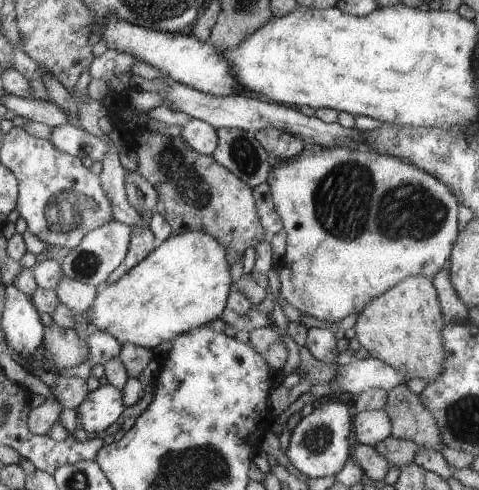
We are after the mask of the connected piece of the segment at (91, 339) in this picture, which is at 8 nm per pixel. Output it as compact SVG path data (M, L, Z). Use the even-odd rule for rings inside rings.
M92 331L88 335L87 345L89 348L87 359L78 366L63 370L60 376L80 377L86 380L91 375L94 365L102 364L104 366L112 359L120 360L121 345L106 333Z

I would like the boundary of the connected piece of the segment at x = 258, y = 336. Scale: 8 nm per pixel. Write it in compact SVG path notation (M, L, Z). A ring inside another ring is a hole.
M269 327L254 329L249 332L249 343L265 358L272 370L282 370L288 360L288 348L278 333Z

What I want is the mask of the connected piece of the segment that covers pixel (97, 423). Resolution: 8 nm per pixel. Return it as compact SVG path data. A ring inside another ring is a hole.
M100 385L77 406L79 426L91 436L99 436L114 424L126 408L122 391L114 385Z

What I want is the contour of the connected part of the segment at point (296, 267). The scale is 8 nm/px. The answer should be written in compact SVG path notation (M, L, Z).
M303 146L303 149L294 156L274 158L271 163L270 174L267 178L271 197L277 216L282 219L283 231L287 234L287 245L284 257L276 266L281 282L280 296L287 300L300 313L313 316L316 320L325 323L340 322L349 314L360 314L377 296L384 294L405 278L414 275L433 278L442 268L450 267L450 255L453 244L459 235L458 209L459 200L456 195L440 182L434 175L420 170L413 164L403 161L401 158L377 153L372 150L350 149L348 147L321 147Z

